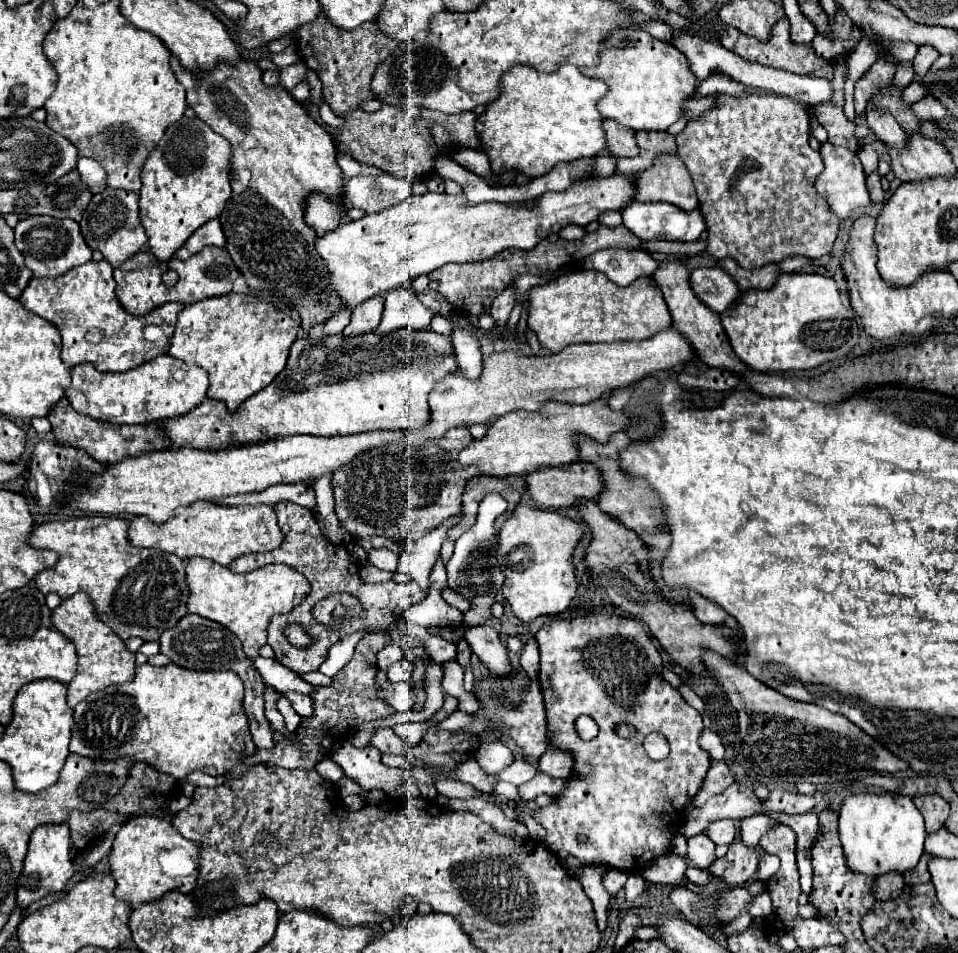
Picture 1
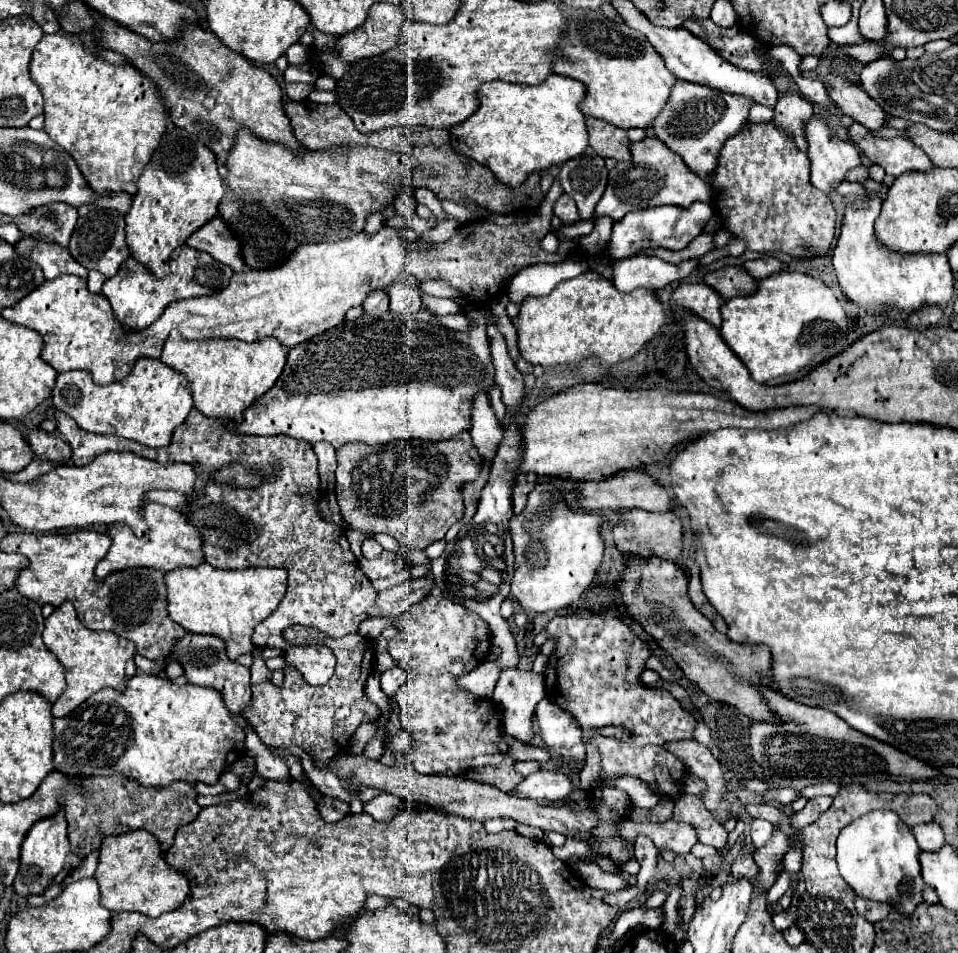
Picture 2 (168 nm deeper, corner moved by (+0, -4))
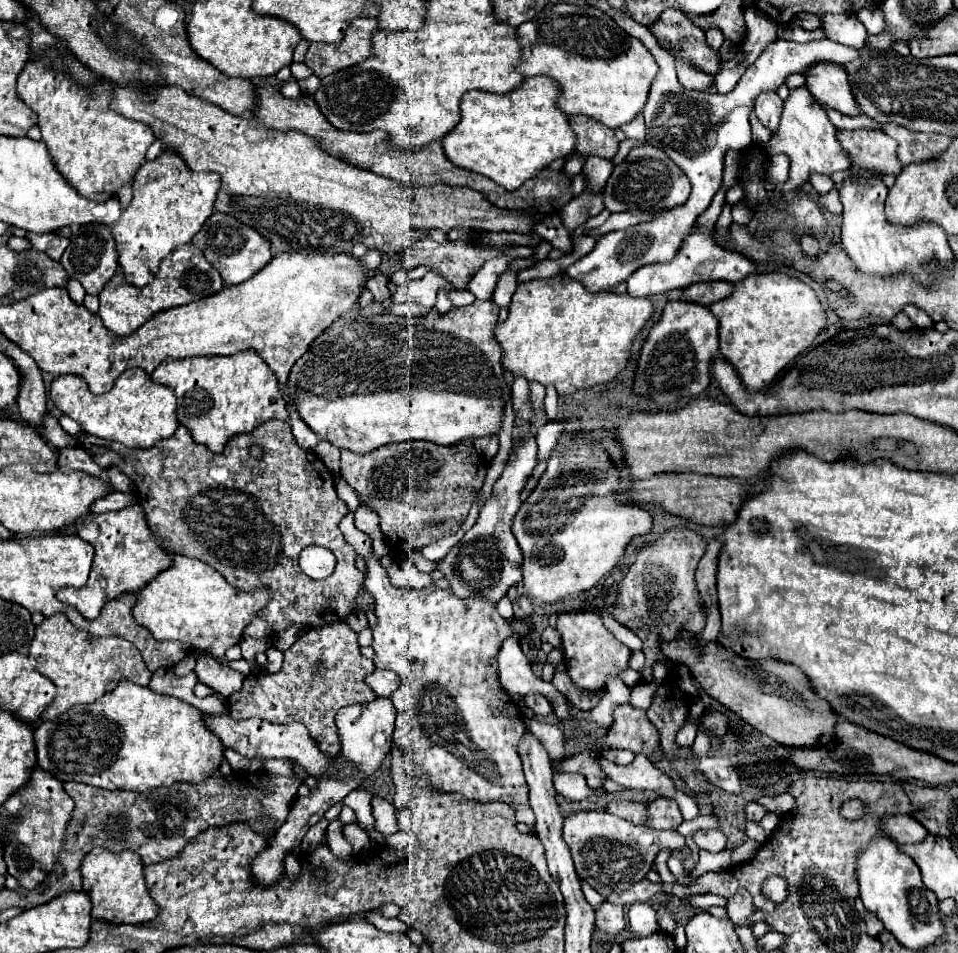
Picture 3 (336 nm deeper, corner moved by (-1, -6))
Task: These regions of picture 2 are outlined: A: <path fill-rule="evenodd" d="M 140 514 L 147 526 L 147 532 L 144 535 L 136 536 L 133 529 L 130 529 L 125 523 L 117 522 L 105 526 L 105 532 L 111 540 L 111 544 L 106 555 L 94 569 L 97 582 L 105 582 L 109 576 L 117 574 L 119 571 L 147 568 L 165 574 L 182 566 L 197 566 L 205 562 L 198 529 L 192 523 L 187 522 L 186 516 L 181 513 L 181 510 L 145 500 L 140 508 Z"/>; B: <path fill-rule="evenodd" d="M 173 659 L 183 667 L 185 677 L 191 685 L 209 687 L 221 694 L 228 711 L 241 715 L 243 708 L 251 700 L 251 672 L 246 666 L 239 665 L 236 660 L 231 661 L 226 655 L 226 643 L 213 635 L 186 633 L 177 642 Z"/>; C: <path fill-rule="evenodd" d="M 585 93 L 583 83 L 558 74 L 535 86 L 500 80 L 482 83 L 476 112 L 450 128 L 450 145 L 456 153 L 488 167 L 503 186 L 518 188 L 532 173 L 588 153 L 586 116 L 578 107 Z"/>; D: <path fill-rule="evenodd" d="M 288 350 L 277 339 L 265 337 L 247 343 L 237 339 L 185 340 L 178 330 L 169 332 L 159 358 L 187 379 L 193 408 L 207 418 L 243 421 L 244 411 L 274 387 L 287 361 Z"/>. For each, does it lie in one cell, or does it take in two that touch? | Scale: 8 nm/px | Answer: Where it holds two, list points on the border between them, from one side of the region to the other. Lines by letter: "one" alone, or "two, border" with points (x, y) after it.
A: one
B: one
C: one
D: one

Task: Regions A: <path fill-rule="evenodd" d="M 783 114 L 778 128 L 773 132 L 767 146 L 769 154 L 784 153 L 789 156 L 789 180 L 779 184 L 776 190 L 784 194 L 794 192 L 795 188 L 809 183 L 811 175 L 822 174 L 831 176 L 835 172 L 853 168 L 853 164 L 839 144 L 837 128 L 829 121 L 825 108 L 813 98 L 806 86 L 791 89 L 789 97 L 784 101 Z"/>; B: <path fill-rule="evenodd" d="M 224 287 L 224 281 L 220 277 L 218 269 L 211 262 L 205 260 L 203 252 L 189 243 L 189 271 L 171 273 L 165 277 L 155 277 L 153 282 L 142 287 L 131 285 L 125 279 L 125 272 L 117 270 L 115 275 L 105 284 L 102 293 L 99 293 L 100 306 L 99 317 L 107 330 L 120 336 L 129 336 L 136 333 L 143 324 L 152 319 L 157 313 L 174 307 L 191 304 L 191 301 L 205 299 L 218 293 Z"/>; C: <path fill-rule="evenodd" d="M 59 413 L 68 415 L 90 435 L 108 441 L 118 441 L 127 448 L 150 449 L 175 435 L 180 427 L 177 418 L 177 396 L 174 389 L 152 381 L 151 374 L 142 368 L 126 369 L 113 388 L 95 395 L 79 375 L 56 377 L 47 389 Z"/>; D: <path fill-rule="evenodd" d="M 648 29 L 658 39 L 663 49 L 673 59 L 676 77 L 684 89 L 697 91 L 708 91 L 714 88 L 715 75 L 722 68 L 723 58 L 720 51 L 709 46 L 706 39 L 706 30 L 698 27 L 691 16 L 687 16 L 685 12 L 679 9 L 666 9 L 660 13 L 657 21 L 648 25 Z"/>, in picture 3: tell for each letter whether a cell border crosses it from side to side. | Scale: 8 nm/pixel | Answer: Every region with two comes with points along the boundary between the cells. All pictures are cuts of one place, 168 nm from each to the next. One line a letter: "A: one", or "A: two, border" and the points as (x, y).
A: one
B: one
C: one
D: two, border (665, 50), (675, 49), (681, 51), (700, 70), (714, 75)

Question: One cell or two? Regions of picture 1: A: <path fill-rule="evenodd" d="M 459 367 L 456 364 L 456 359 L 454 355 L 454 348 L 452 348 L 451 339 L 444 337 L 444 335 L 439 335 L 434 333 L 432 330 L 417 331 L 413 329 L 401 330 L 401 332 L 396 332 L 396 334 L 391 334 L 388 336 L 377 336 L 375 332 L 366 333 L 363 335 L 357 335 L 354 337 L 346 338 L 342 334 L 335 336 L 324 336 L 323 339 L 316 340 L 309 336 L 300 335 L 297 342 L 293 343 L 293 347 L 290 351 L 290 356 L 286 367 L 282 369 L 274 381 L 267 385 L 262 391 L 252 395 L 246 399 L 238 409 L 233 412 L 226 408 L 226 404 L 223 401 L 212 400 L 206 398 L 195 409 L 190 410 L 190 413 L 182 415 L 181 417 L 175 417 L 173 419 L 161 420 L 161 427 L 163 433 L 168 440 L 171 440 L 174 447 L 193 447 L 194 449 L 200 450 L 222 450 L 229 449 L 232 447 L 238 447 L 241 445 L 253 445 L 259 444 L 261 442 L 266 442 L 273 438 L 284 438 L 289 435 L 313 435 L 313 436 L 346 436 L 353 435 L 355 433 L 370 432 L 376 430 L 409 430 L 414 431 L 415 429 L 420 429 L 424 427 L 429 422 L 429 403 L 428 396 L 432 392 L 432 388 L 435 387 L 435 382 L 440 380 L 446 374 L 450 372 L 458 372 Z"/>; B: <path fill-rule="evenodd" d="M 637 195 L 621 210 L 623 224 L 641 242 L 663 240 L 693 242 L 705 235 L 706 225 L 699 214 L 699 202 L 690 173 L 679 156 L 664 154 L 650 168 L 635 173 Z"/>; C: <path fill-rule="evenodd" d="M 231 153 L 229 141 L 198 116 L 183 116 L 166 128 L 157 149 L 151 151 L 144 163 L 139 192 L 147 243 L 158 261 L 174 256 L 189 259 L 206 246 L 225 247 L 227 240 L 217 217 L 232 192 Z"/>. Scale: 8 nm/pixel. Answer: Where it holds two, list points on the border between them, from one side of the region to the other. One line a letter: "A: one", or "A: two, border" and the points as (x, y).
A: one
B: two, border (635, 200), (665, 201), (687, 211), (698, 208)
C: two, border (216, 218), (211, 218), (202, 224), (174, 252), (175, 255)

